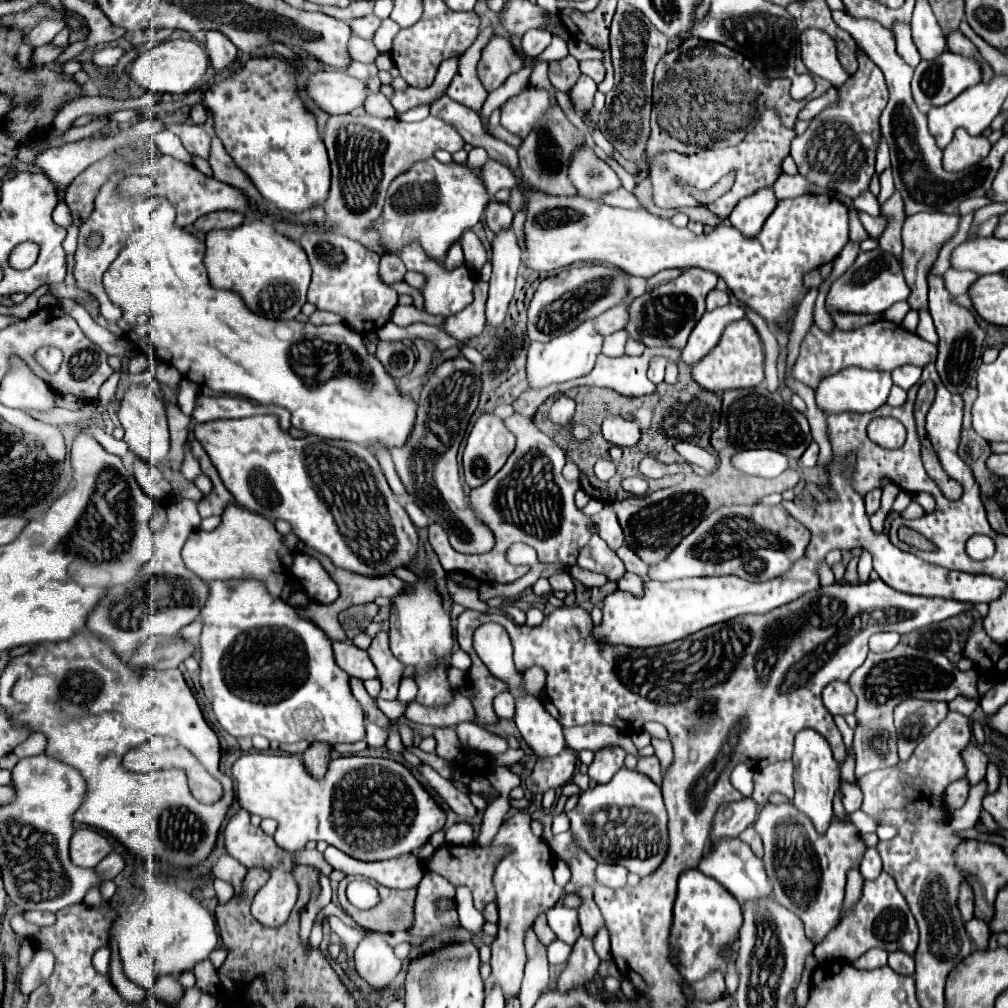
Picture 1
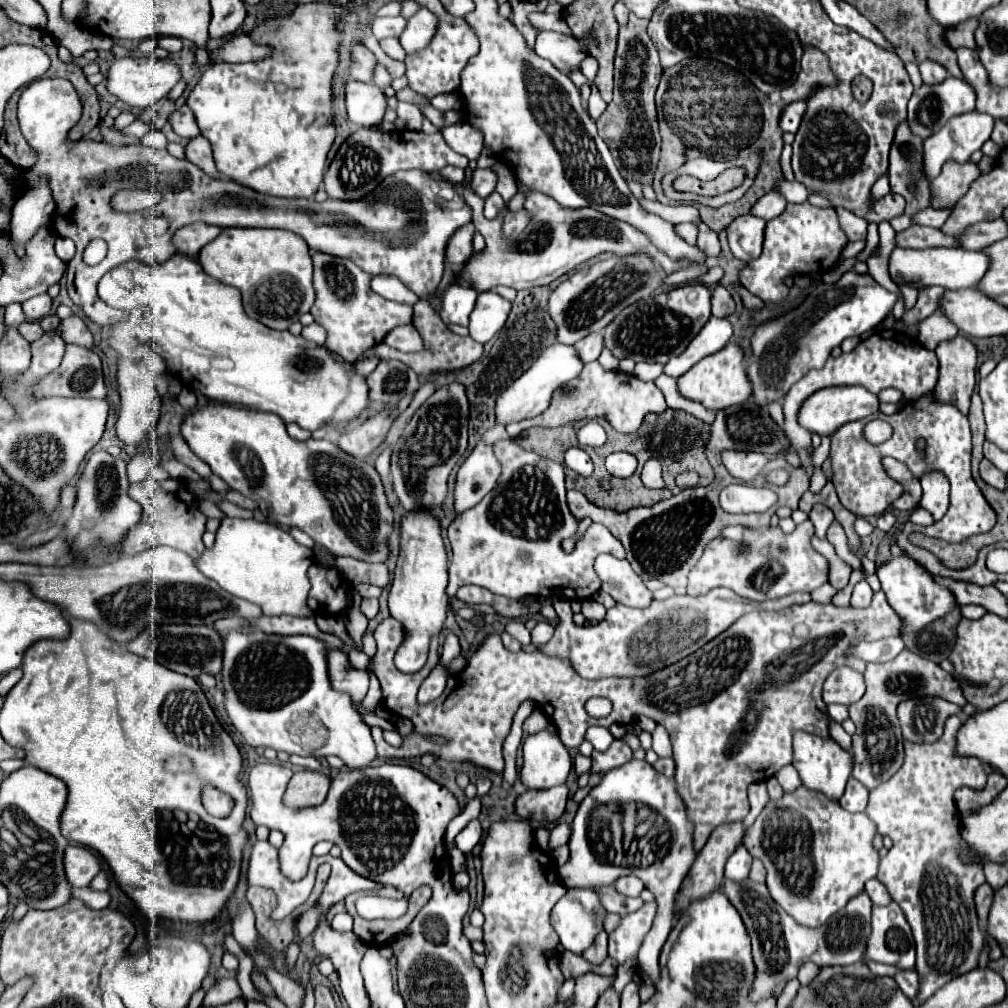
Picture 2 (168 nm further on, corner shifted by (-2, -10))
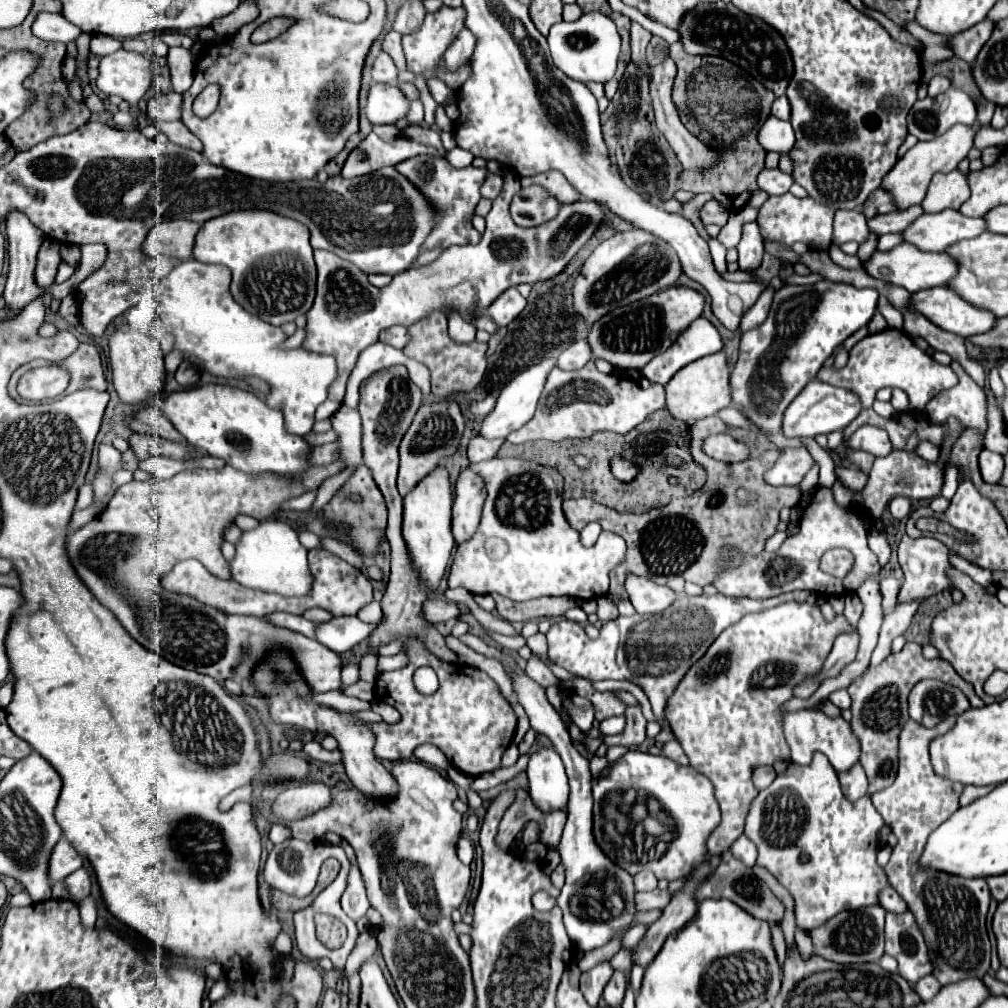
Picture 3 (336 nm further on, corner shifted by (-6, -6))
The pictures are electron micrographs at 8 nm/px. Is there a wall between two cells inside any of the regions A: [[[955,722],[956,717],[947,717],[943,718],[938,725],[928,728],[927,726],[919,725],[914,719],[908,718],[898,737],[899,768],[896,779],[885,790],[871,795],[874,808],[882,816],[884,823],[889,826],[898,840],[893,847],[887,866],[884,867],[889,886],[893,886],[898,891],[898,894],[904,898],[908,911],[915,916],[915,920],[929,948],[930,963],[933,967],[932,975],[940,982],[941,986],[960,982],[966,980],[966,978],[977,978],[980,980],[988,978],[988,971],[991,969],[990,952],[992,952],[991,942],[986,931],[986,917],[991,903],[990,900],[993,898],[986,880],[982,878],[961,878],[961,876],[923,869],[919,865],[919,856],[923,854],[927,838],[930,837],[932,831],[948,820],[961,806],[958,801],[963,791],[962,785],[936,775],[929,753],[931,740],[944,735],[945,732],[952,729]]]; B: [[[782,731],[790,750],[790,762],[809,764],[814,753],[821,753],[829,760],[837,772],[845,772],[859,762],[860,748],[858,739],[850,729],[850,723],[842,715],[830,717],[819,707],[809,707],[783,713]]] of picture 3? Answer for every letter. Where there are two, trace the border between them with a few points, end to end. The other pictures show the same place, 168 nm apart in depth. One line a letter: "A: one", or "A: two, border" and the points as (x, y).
A: one
B: one

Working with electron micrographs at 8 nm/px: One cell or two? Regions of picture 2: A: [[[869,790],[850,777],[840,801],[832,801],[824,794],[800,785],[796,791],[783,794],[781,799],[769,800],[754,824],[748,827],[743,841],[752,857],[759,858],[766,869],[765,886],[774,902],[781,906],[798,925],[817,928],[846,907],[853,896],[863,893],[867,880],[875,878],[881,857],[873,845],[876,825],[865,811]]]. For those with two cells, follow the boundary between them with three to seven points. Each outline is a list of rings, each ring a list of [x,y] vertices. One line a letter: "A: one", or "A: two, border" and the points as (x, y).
A: two, border (839, 801), (848, 811), (864, 812)

